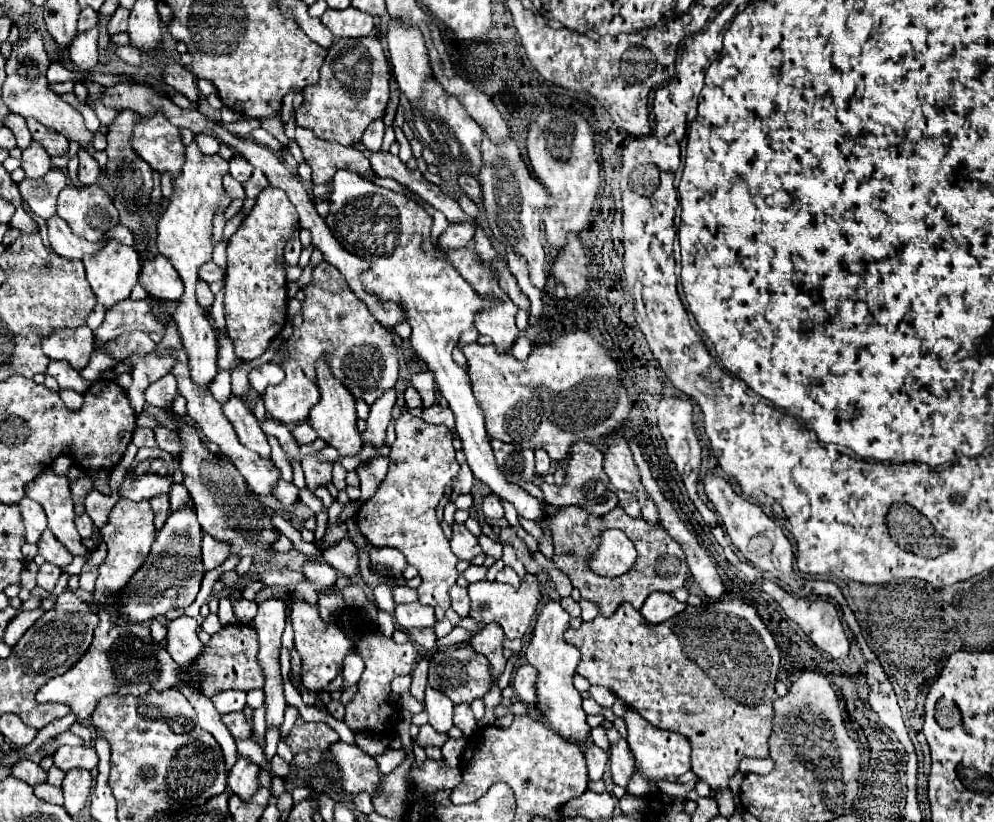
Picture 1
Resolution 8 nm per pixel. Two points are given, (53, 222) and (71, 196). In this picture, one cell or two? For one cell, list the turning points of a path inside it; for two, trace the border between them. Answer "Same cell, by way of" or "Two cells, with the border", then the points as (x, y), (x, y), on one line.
Two cells, with the border (57, 214), (70, 226), (70, 229), (76, 235), (92, 243), (97, 243), (106, 236)

